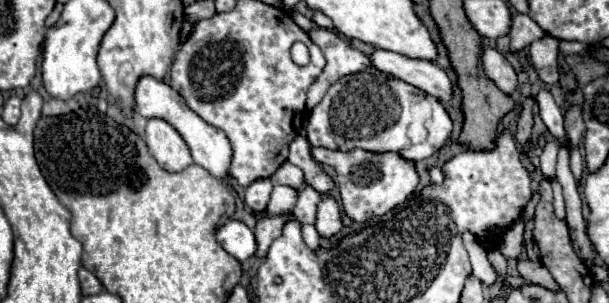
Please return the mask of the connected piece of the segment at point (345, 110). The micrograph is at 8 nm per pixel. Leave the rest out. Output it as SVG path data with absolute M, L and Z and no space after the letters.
M368 68L364 72L344 76L336 84L332 84L326 96L322 98L322 102L310 112L310 122L306 130L308 130L310 146L324 146L340 152L352 152L356 148L362 148L366 152L396 152L404 156L404 160L418 162L430 158L434 152L438 152L444 146L444 142L452 132L452 120L446 114L444 106L438 102L438 98L402 80L390 78L374 68Z

